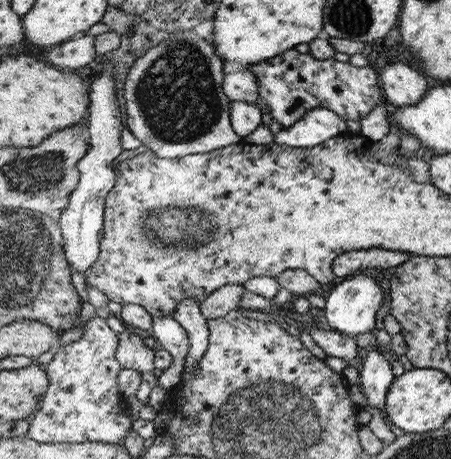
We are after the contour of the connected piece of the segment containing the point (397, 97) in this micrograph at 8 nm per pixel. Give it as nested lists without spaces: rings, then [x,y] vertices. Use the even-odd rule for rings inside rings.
[[[388,63],[380,73],[383,79],[386,103],[396,106],[416,105],[427,94],[428,80],[408,63]]]

